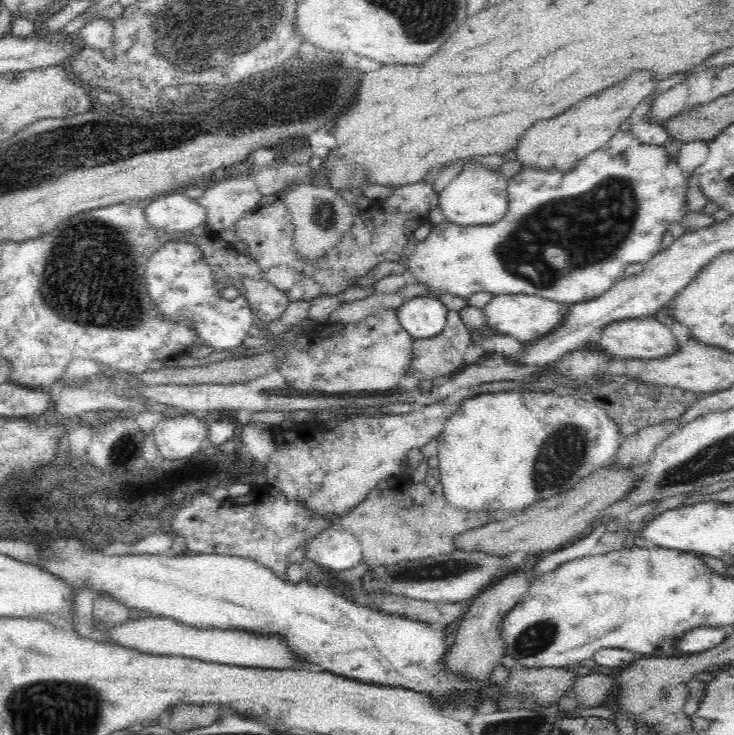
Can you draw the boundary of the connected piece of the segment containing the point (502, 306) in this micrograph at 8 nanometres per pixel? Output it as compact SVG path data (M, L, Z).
M493 295L481 312L486 318L487 326L493 328L502 335L512 336L520 342L536 340L547 332L554 330L565 317L568 305L555 300L534 295Z

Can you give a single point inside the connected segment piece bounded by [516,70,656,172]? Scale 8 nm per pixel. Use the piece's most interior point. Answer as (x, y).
(553, 145)

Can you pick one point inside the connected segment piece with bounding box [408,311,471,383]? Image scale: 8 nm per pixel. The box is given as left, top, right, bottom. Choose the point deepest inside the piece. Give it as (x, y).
(439, 356)

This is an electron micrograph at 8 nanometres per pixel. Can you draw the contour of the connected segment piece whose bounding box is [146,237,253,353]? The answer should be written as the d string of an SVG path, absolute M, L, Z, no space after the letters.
M171 237L168 240L172 240L172 242L164 242L154 252L154 256L150 256L150 260L146 264L148 292L150 292L150 298L154 300L154 304L158 306L158 311L168 320L192 321L194 331L196 331L197 344L210 346L216 349L216 353L236 349L244 342L244 338L248 336L250 326L253 324L253 312L250 310L247 295L241 294L233 300L223 299L218 291L226 285L220 284L213 279L214 276L212 276L210 265L205 261L203 254L201 254L195 243L183 239L175 240Z

